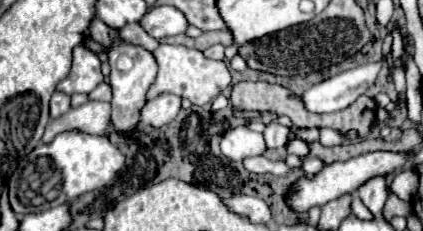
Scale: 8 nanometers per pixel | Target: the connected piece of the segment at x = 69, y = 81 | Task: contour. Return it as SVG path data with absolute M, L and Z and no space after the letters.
M83 43L73 48L73 66L71 66L71 72L69 72L69 76L65 80L61 80L57 84L57 90L65 92L67 96L89 94L101 82L103 82L101 61Z

